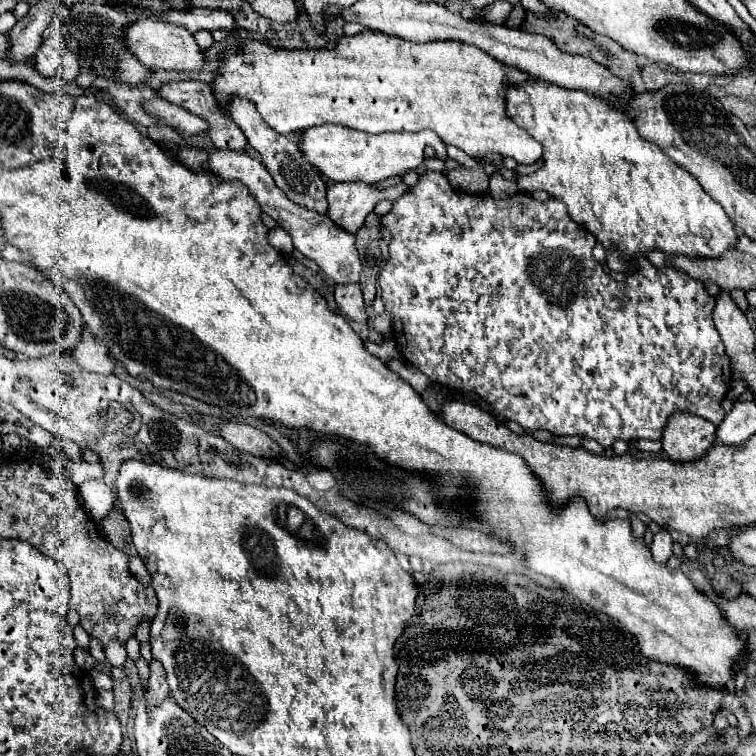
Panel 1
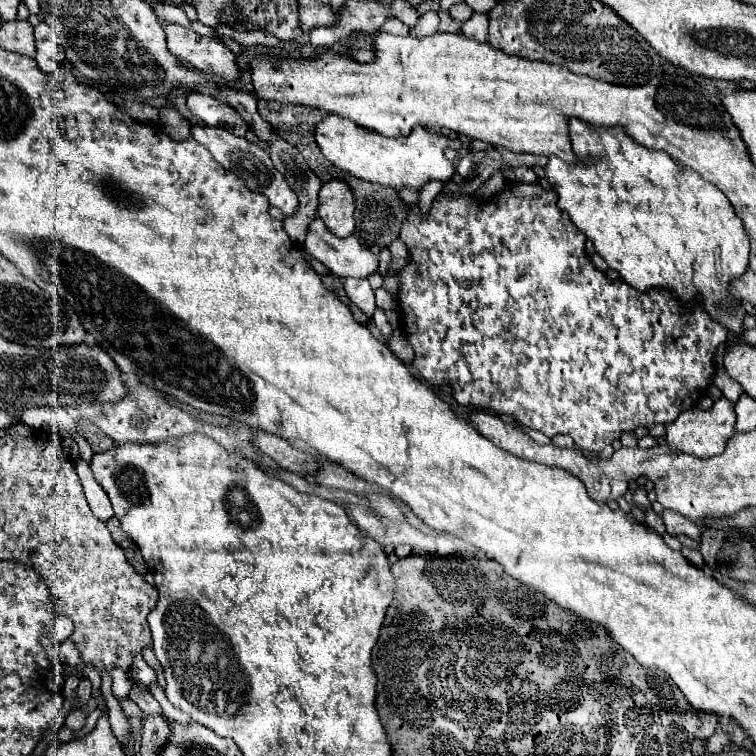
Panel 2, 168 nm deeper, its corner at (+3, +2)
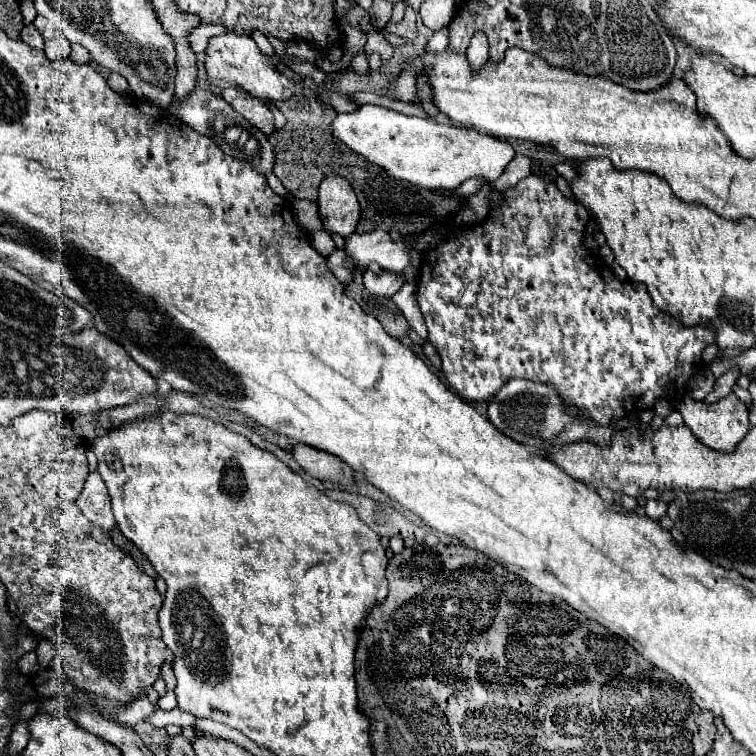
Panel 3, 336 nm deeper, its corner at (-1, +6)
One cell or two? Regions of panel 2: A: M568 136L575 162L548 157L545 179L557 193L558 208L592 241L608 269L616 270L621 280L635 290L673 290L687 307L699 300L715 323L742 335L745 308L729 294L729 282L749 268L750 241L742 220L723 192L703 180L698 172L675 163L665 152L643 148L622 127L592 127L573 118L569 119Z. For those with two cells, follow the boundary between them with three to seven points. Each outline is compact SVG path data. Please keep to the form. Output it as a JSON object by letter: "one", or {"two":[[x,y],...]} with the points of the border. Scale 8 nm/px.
{"A":"one"}

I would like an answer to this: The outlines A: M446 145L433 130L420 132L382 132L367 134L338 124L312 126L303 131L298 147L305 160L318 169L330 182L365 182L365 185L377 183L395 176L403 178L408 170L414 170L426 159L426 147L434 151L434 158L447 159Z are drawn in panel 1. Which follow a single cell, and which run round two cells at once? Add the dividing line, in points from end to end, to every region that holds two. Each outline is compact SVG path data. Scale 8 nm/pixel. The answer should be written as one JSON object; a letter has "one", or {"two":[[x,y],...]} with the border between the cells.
{"A":"one"}

